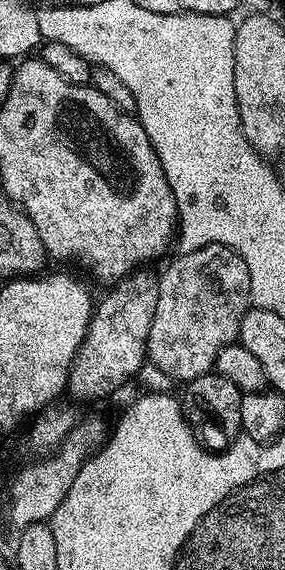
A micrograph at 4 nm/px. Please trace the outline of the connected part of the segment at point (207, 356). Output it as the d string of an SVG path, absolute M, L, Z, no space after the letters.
M221 243L202 244L189 254L178 254L167 269L158 276L159 296L148 333L146 358L177 383L208 375L215 366L220 351L238 340L240 323L250 308L250 275L246 263L232 247Z

